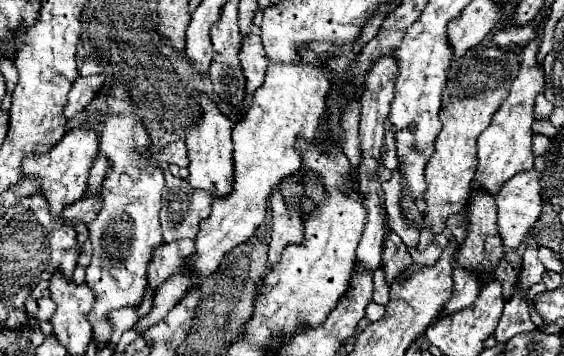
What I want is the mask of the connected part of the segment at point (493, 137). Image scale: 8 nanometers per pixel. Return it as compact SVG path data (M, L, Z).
M534 38L526 42L526 46L522 48L520 72L512 82L510 94L478 140L478 172L474 180L480 182L482 188L488 188L488 192L492 194L496 194L500 186L506 180L510 180L514 174L522 170L530 170L534 166L534 154L532 154L532 136L534 136L532 124L536 120L534 100L538 94L544 92L544 70L542 70L542 64L538 64L536 60L540 42L542 42L540 38Z

